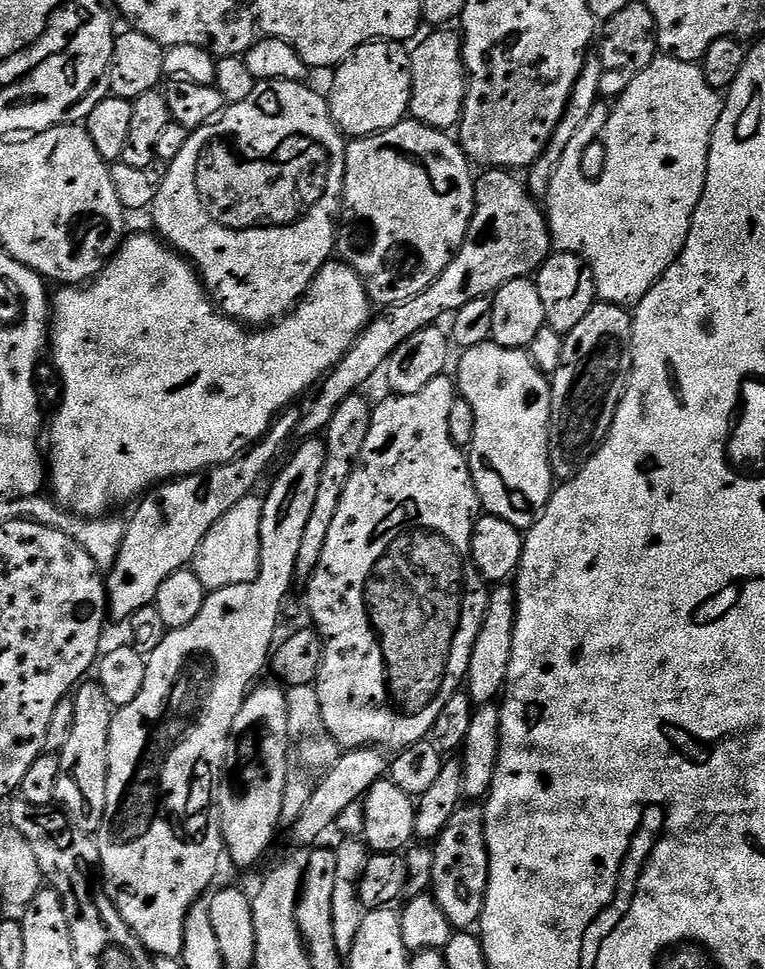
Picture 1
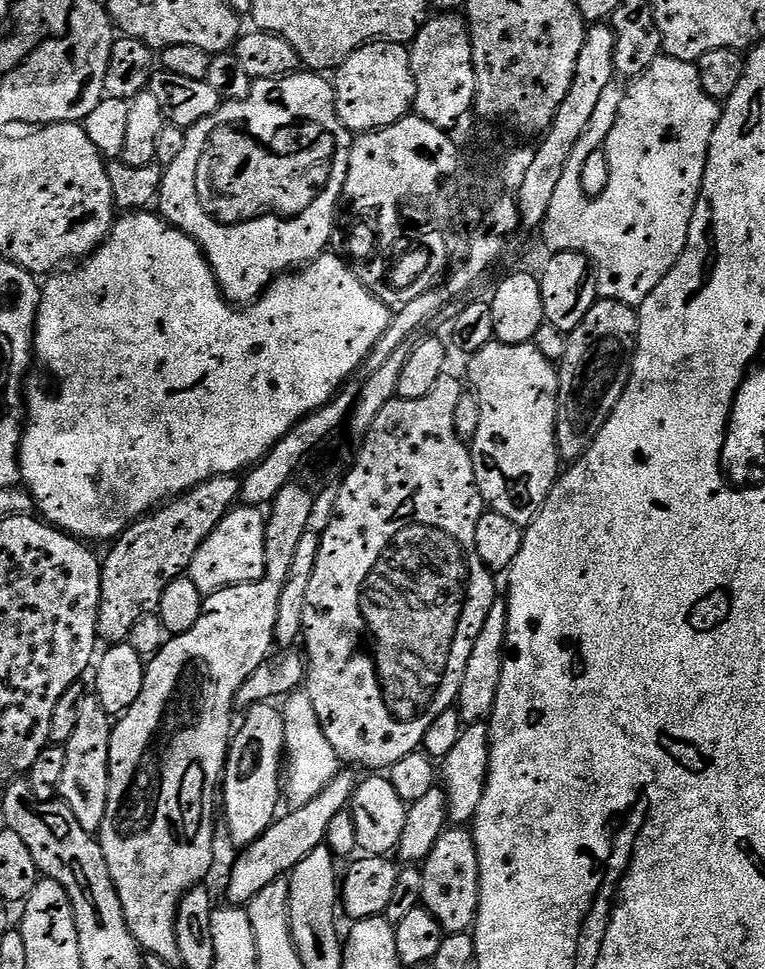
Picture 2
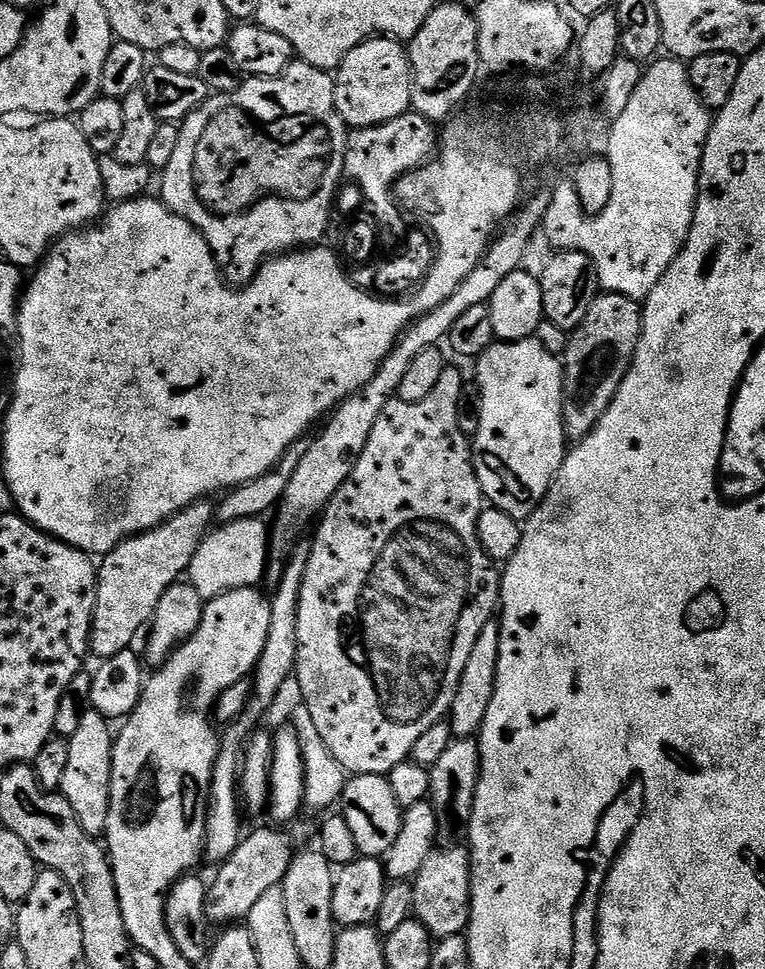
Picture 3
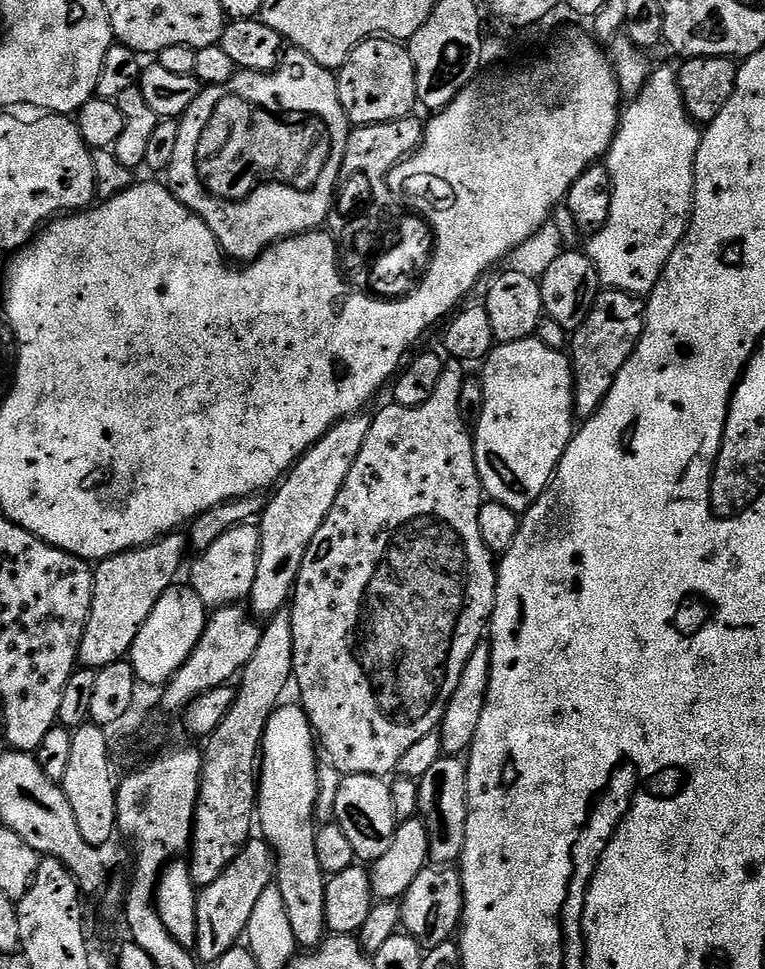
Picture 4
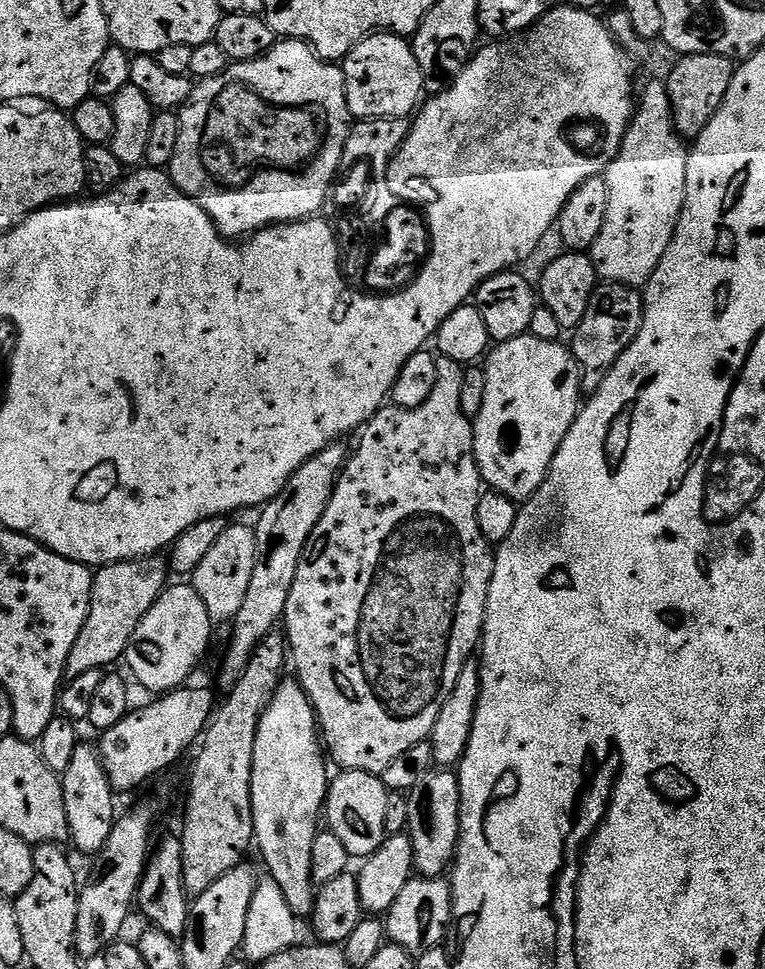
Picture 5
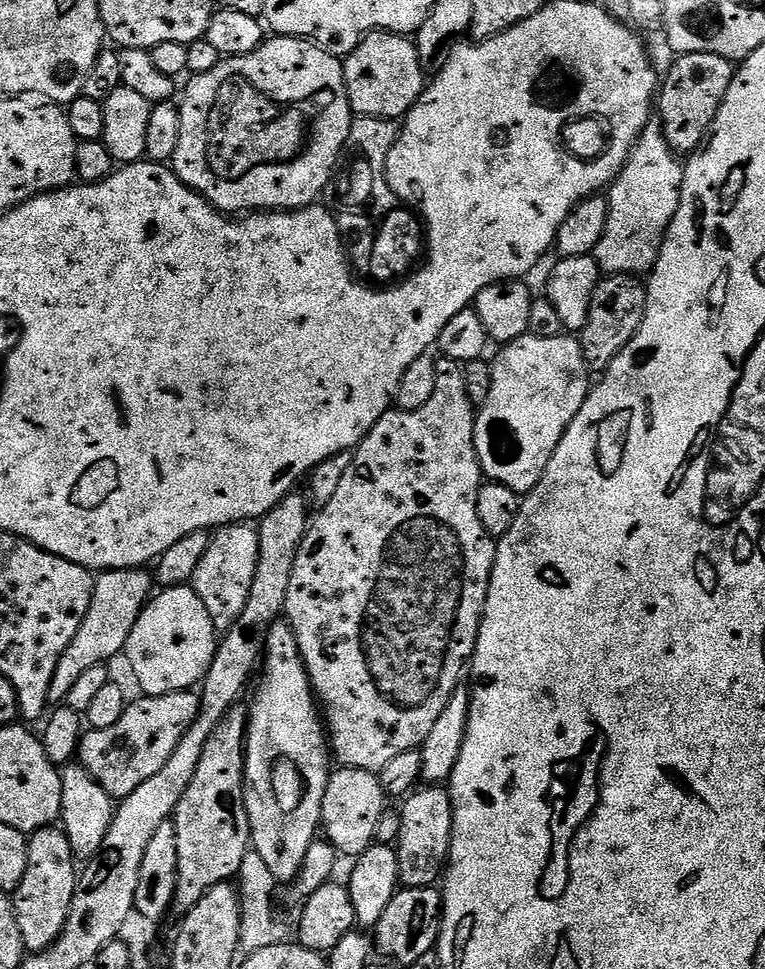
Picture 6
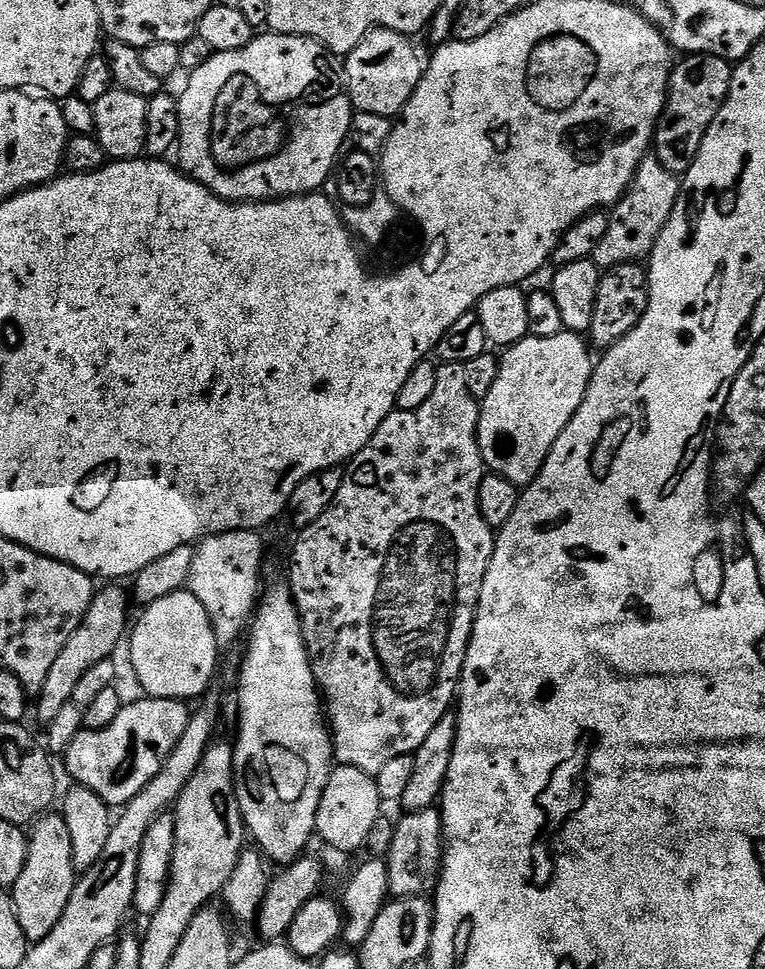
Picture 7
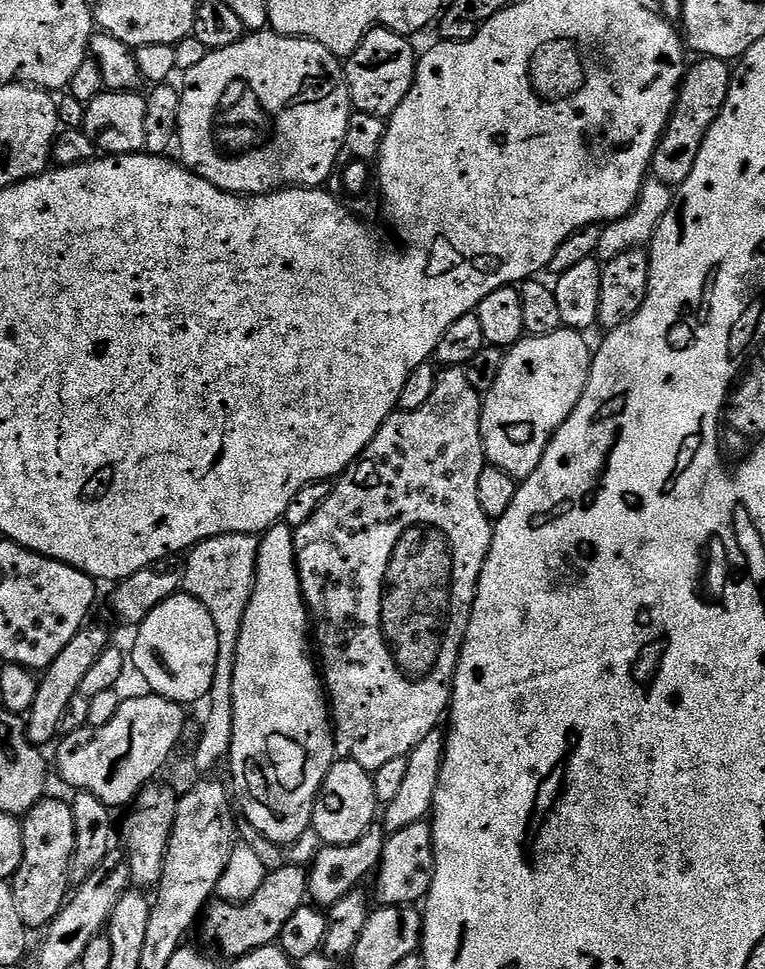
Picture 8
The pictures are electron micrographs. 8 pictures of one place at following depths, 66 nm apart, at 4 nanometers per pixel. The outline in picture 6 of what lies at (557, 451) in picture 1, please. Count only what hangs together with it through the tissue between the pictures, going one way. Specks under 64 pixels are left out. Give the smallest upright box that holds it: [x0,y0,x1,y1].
[578,275,648,373]

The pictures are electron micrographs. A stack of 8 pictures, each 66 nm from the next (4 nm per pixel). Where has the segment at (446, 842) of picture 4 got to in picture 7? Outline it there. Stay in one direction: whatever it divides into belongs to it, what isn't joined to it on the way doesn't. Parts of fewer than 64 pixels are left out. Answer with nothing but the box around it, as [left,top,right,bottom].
[386,807,444,897]

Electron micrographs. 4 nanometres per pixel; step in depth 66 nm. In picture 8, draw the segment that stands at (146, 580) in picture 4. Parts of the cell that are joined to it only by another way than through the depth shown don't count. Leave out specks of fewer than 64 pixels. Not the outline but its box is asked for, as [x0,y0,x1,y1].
[26,627,109,746]

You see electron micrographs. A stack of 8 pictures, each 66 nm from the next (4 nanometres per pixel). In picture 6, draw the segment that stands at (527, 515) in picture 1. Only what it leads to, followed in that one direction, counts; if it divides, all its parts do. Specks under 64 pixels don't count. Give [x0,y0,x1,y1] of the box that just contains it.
[476,334,590,494]

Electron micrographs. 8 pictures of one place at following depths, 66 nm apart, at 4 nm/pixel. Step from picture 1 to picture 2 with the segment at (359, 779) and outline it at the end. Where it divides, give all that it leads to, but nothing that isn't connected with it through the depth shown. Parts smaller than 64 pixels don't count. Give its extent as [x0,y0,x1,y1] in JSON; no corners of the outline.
[228,770,357,906]

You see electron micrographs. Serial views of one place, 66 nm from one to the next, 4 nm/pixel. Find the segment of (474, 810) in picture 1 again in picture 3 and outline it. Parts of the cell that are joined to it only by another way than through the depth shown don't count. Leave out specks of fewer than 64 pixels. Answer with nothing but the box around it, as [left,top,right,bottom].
[414,846,472,940]

